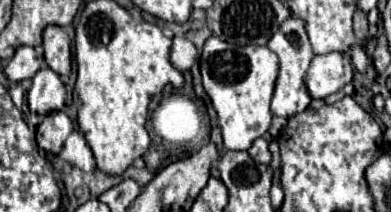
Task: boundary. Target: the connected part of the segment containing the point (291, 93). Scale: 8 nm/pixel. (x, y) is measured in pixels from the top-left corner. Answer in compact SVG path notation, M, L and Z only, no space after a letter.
M289 17L281 27L279 31L269 39L267 47L277 53L279 57L279 77L277 77L277 83L275 83L275 93L273 93L273 99L271 99L271 113L277 115L277 117L291 117L291 115L297 115L297 113L303 113L307 107L309 107L309 93L307 93L307 87L303 83L303 75L305 71L309 69L309 63L313 59L313 49L311 49L311 43L307 39L307 31L305 31L305 23L297 17Z

